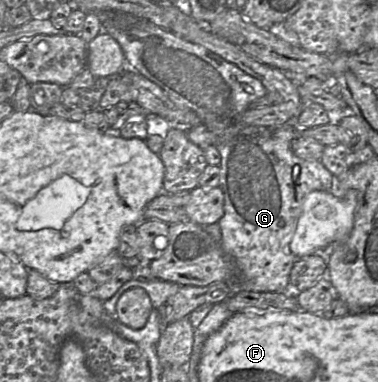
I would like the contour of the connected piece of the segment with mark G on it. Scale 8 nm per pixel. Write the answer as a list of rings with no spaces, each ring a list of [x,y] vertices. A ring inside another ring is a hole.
[[[106,19],[104,20],[104,31],[112,36],[121,46],[125,56],[126,65],[129,69],[135,70],[160,86],[169,98],[179,107],[192,110],[200,118],[201,124],[208,130],[213,132],[217,136],[217,149],[221,155],[220,162],[220,188],[224,193],[224,216],[219,220],[219,225],[222,233],[222,247],[225,252],[231,257],[238,272],[238,285],[234,287],[233,293],[240,291],[254,291],[254,292],[275,292],[275,293],[287,293],[287,287],[290,284],[290,272],[294,263],[299,260],[290,250],[290,242],[293,238],[295,230],[297,228],[298,220],[302,214],[302,204],[304,198],[313,191],[327,191],[332,192],[336,196],[344,196],[344,194],[337,190],[336,182],[334,185],[335,177],[332,173],[321,163],[320,160],[304,160],[297,157],[291,148],[292,141],[294,140],[294,131],[303,128],[297,127],[297,119],[287,121],[284,126],[277,129],[265,129],[256,126],[249,126],[243,123],[242,115],[249,108],[249,105],[265,96],[268,93],[266,87],[262,82],[251,75],[247,74],[235,64],[230,63],[213,53],[202,45],[188,42],[184,39],[177,37],[172,32],[169,32],[159,26],[152,23],[142,21],[132,27],[122,29],[113,26]]]

